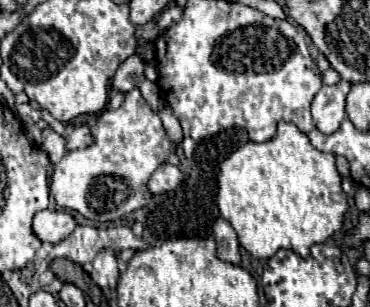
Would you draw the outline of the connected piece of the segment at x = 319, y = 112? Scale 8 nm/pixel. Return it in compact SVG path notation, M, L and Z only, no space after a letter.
M340 81L338 85L332 85L332 87L324 85L316 93L312 101L312 119L314 119L316 129L330 135L340 127L340 123L346 117L344 99L346 99L348 89L350 89L350 83Z

